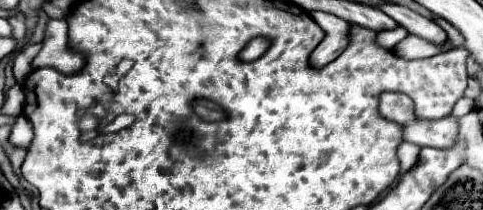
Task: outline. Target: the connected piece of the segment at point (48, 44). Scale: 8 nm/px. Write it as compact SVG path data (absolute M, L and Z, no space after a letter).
M49 20L39 54L33 58L33 68L53 66L63 74L73 74L83 66L83 56L67 46L67 22Z

